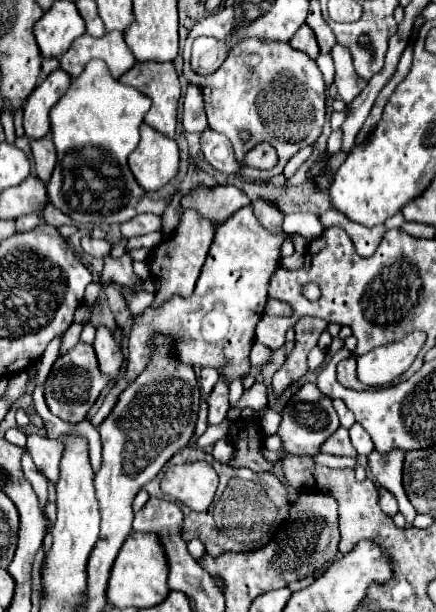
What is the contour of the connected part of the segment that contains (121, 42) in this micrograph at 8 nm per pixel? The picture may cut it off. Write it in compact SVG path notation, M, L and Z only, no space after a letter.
M111 31L103 37L83 35L73 41L69 51L59 59L61 69L67 71L73 79L83 73L85 65L91 59L103 59L115 79L119 79L127 69L135 65L135 57L129 51L123 33Z

